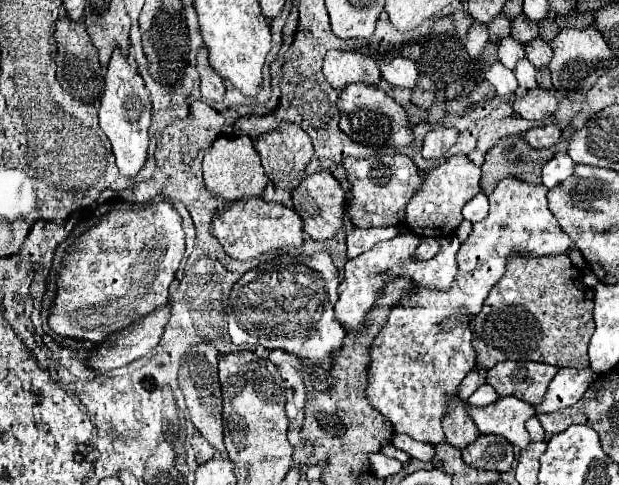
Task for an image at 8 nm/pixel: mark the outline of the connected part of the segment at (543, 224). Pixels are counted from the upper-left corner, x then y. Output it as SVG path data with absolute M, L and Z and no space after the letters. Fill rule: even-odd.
M503 178L497 188L487 196L489 198L489 214L485 220L475 222L469 238L461 244L457 252L457 278L449 290L429 290L425 286L413 284L413 290L405 294L405 300L397 302L393 312L389 314L381 334L377 334L375 342L369 346L371 362L367 366L367 400L373 408L377 408L397 432L411 436L419 442L439 444L445 440L441 420L449 412L447 400L457 398L457 388L465 374L475 366L477 352L471 346L471 330L469 320L473 320L489 294L489 290L499 282L505 272L505 262L513 254L529 254L529 256L553 256L567 252L571 238L561 230L555 216L547 208L547 188L543 184L529 184L515 178ZM467 314L469 320L443 330L441 324L451 316Z

